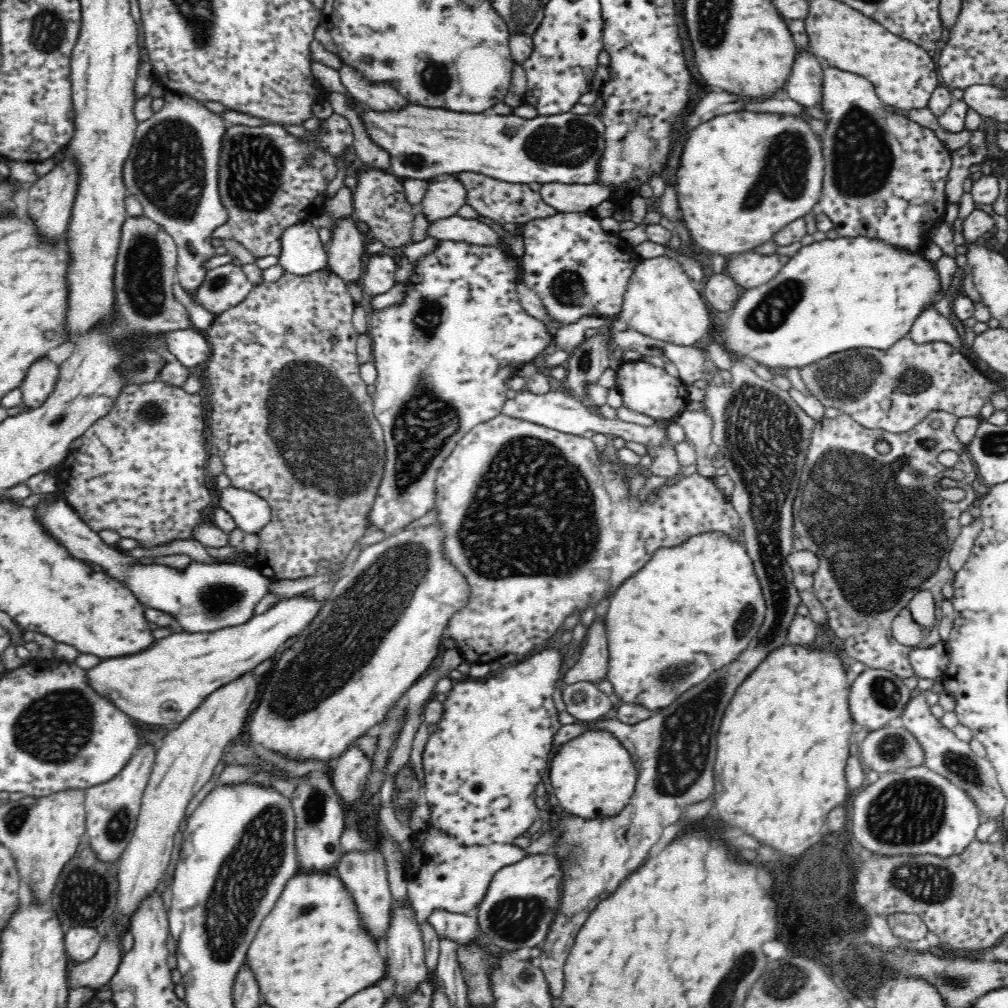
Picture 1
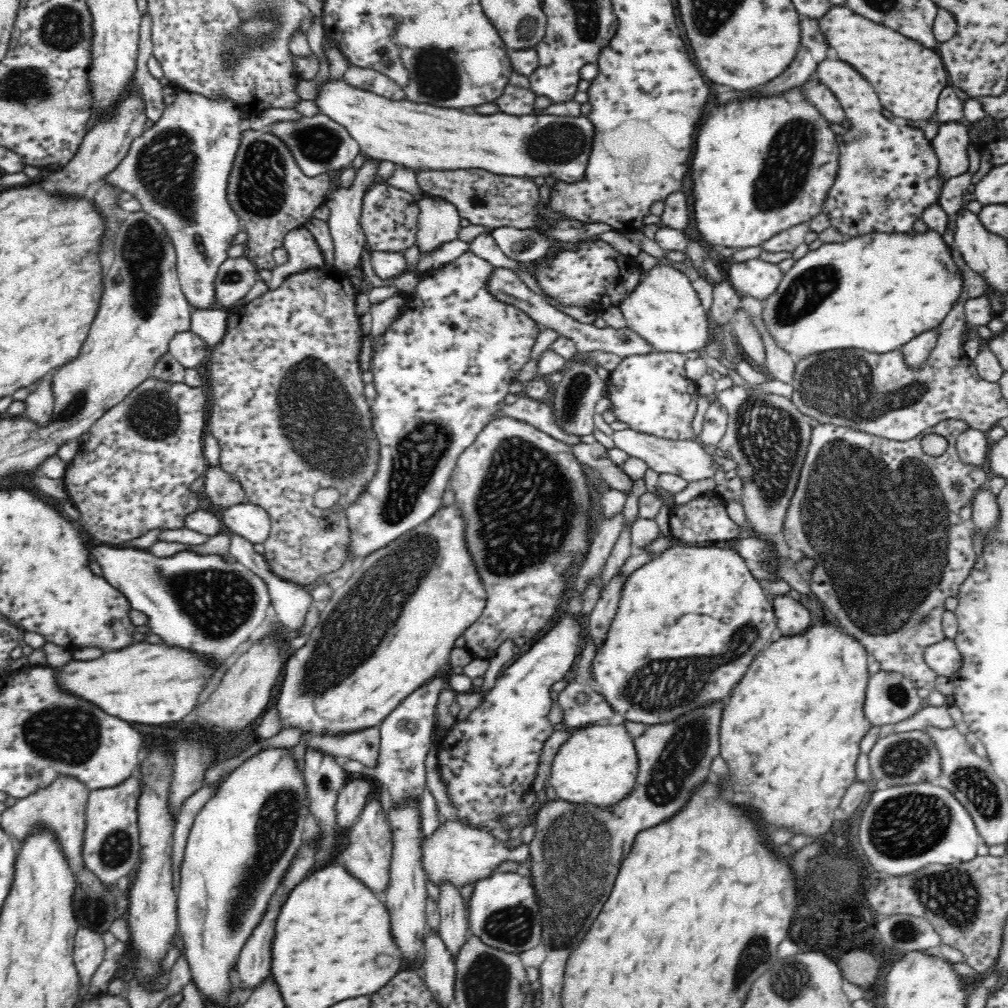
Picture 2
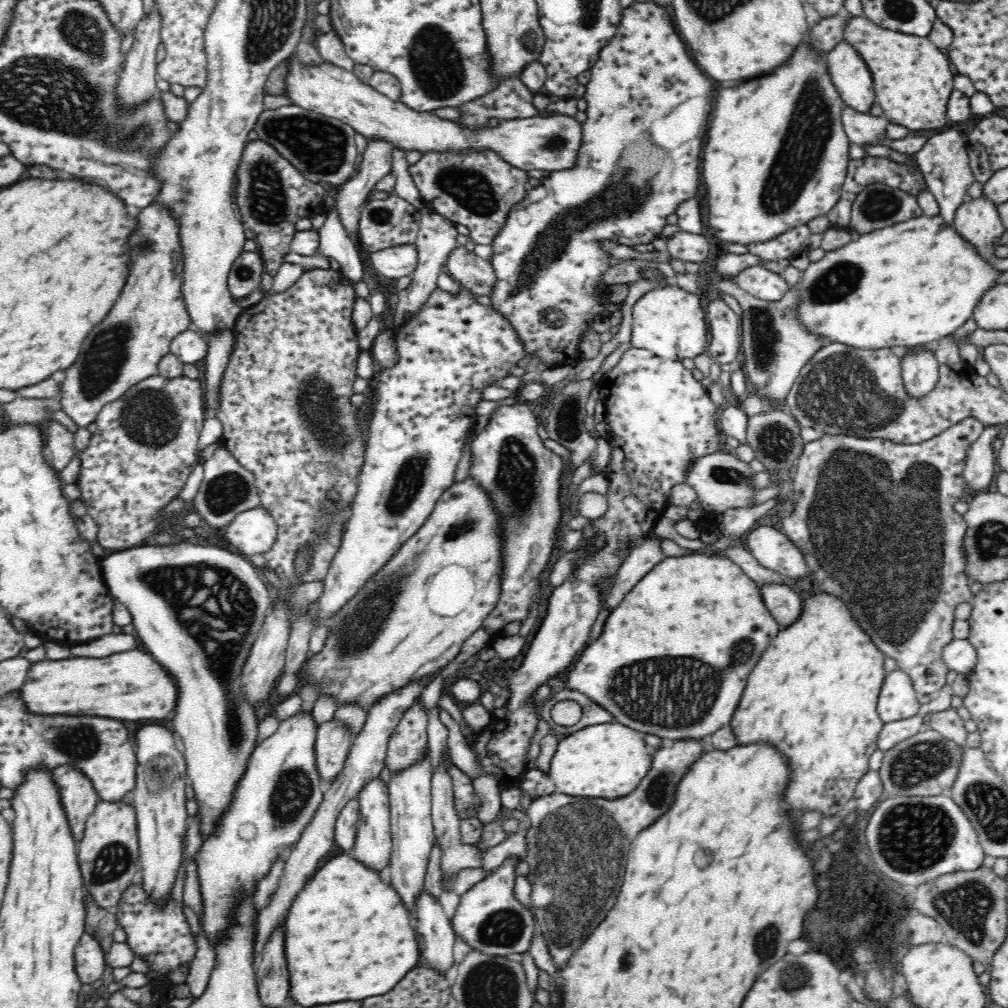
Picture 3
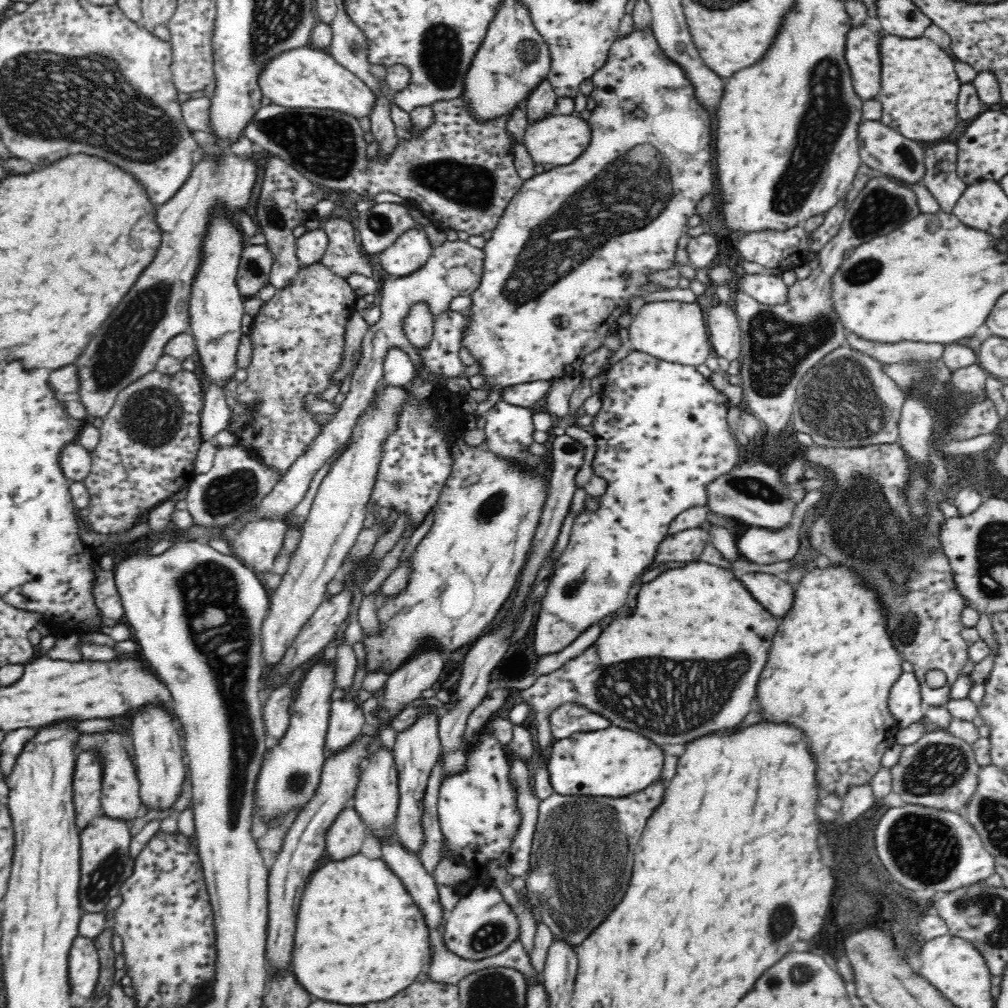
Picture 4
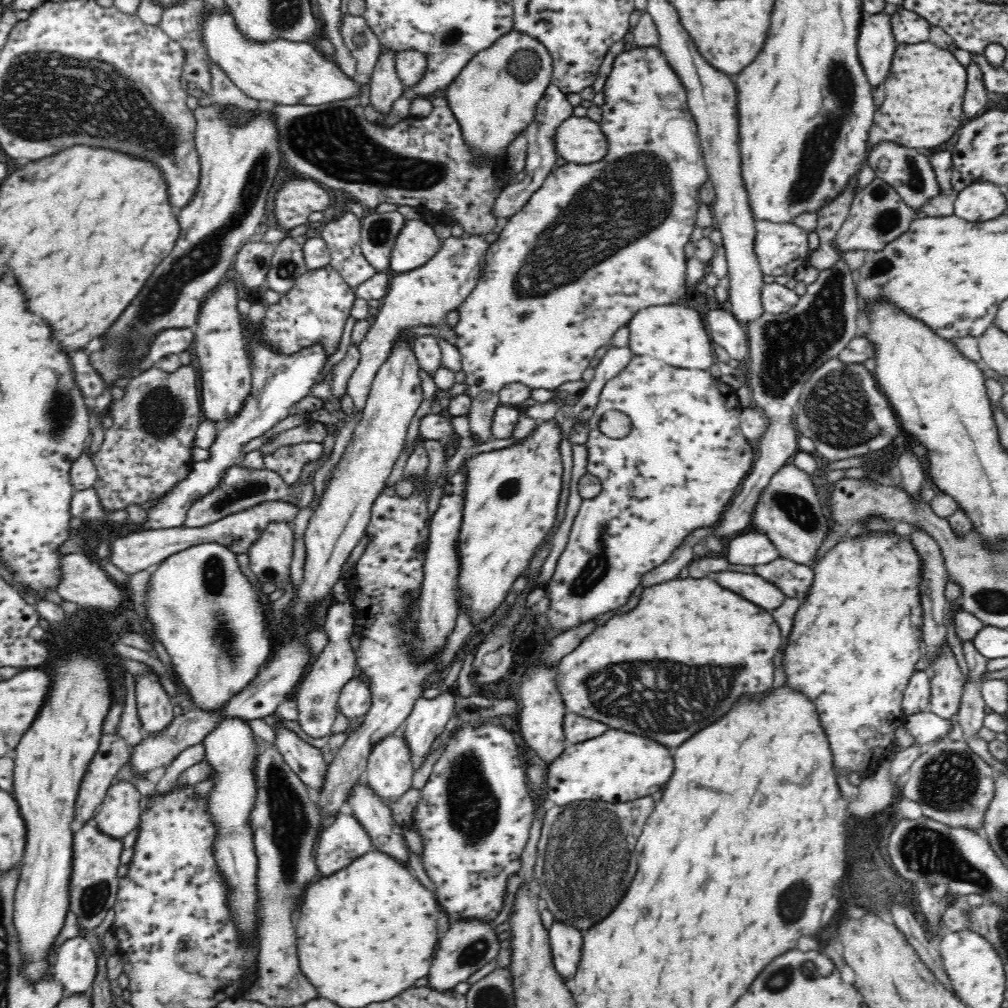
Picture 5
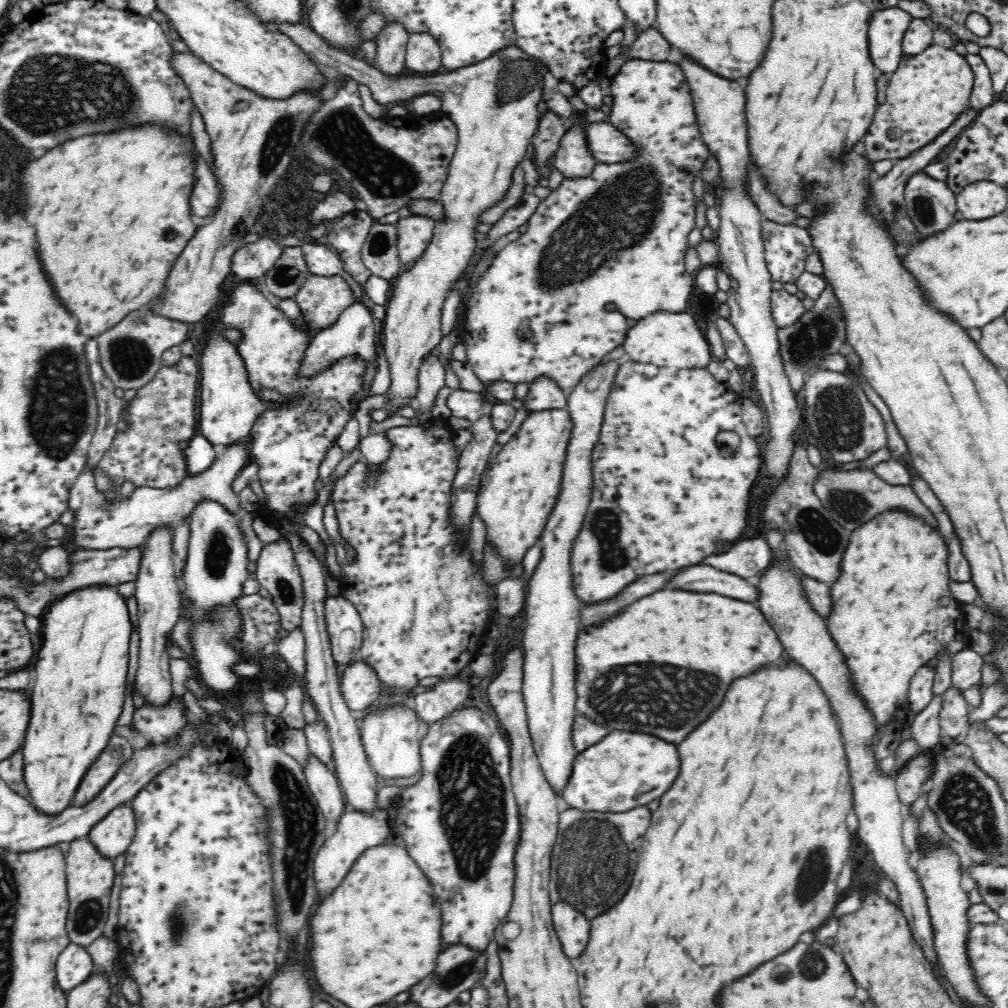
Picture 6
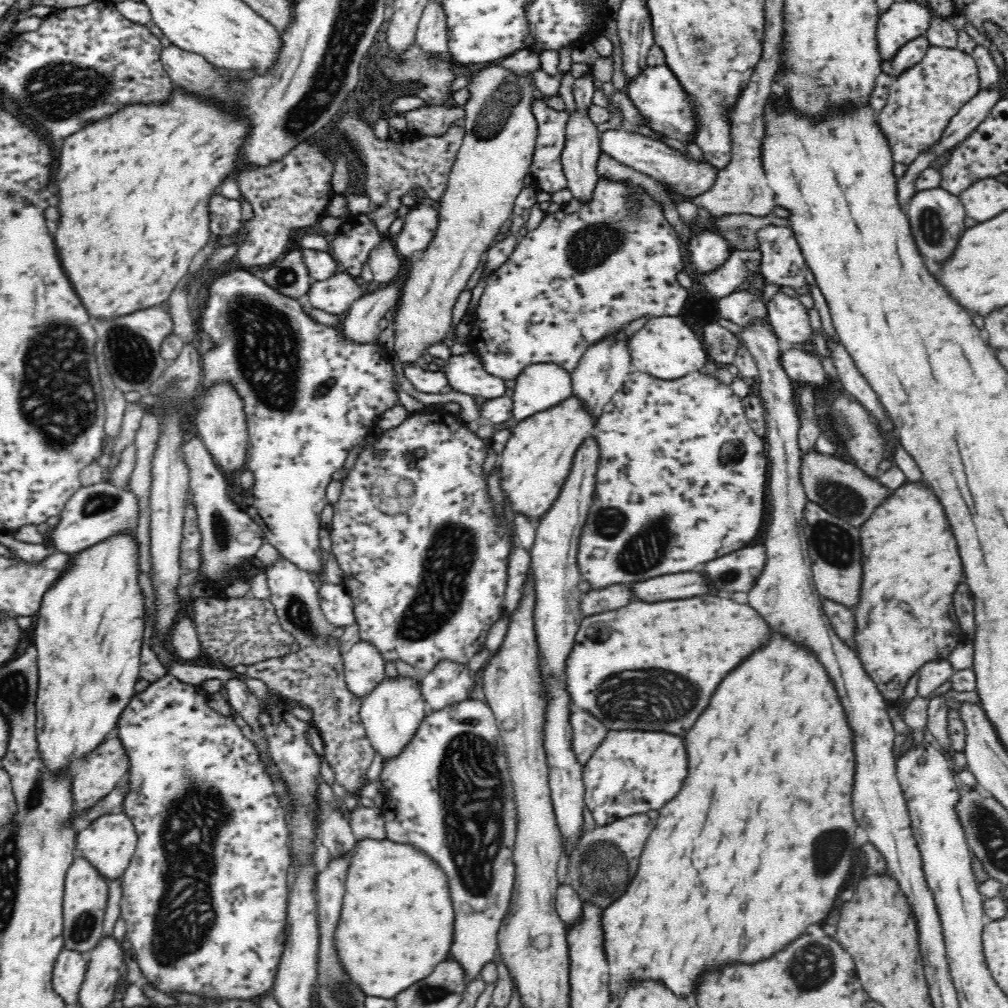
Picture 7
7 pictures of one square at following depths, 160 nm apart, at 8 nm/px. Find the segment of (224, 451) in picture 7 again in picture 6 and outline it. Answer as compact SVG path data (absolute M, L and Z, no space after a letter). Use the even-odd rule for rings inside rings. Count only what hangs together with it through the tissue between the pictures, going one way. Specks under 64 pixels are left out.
M212 332L200 360L200 420L198 430L212 445L229 447L250 436L260 412L275 407L274 403L259 400L248 381L248 371L236 345Z

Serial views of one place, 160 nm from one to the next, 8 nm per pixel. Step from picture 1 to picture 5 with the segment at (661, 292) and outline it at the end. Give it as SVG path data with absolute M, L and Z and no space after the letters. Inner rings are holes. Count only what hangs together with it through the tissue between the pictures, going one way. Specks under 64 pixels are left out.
M687 303L643 308L627 325L633 356L651 356L676 368L706 370L714 364L713 343L700 314Z

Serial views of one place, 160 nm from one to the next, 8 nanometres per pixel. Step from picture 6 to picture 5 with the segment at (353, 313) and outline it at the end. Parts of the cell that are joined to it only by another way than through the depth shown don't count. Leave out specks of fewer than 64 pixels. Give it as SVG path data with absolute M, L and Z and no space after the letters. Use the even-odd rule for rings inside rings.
M254 340L253 342L253 353L251 354L253 356L253 359L251 360L251 371L252 371L252 394L248 396L248 400L244 403L244 406L242 407L242 410L239 412L239 415L235 416L235 419L229 420L226 422L226 426L224 426L224 429L220 434L217 435L216 440L212 443L212 446L209 448L209 457L208 459L204 461L193 461L192 463L192 468L190 471L190 474L182 480L180 483L174 484L168 492L164 492L164 494L161 494L158 496L158 498L154 498L153 504L149 506L146 510L146 518L144 519L143 524L130 524L130 521L124 520L123 524L114 524L113 528L111 531L118 530L118 534L121 534L121 536L126 536L128 533L134 533L138 531L148 531L148 530L168 530L170 528L179 528L184 525L185 518L188 514L188 509L199 499L202 498L203 496L206 496L210 491L213 491L220 483L221 480L225 477L226 471L230 468L233 467L234 465L239 463L239 460L242 459L242 457L246 454L244 452L244 447L250 442L250 440L254 440L254 438L258 438L258 436L262 436L262 434L266 434L272 426L276 426L278 422L282 422L284 418L288 418L288 415L292 414L291 407L293 404L296 404L296 402L302 400L302 398L309 396L310 395L310 389L316 382L318 381L319 376L321 375L322 371L324 370L324 366L326 366L326 363L328 362L328 358L330 354L327 354L325 351L325 348L321 344L314 344L314 346L309 346L308 348L300 350L300 352L294 352L294 354L288 355L288 354L278 354L277 352L274 352L272 350L268 349L268 346L266 348L264 345L260 344L260 342L256 342Z

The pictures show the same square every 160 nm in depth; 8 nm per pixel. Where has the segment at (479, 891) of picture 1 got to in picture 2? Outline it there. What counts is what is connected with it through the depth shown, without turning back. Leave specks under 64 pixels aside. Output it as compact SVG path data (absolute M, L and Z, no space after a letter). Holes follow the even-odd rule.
M434 677L417 688L412 694L409 694L400 702L400 704L381 722L378 726L380 733L380 749L376 767L368 768L361 762L351 761L347 763L343 769L350 772L350 776L367 777L375 783L380 782L385 785L390 792L392 801L396 805L404 805L411 800L411 797L420 797L426 793L426 774L425 766L429 751L434 748L432 743L433 733L436 731L436 704L438 704L438 696L442 689L446 688L442 679ZM445 821L434 831L432 836L426 837L421 851L427 880L432 880L437 885L444 880L449 880L458 889L468 882L476 882L476 880L489 877L506 860L517 864L526 864L531 853L529 845L520 844L513 849L508 849L500 839L491 835L490 831L451 821Z

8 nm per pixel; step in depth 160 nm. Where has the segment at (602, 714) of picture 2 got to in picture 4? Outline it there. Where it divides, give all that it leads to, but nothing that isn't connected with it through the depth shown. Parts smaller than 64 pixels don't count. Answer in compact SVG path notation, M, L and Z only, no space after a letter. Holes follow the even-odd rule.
M565 704L552 711L549 716L550 732L554 740L572 738L576 733L596 732L610 728L604 716L590 712L576 704Z

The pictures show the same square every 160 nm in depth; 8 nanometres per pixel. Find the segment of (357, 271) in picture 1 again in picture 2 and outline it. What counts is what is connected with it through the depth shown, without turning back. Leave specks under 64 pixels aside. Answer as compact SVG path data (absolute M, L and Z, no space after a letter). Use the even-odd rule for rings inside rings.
M366 158L360 168L358 168L355 178L350 186L340 186L338 189L332 191L327 197L325 203L330 210L330 218L327 220L331 232L331 238L334 240L334 246L336 247L336 262L334 262L335 269L340 272L360 267L362 253L365 252L364 244L365 232L361 227L361 208L363 205L363 196L366 191L374 184L376 184L376 175L378 174L379 162L376 158Z

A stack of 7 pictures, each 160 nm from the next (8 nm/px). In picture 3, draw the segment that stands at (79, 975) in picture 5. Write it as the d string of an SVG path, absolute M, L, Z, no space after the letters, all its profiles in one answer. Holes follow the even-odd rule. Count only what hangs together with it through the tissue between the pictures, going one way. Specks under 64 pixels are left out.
M84 933L75 948L75 971L80 984L92 984L103 978L106 959L98 941L88 933Z

